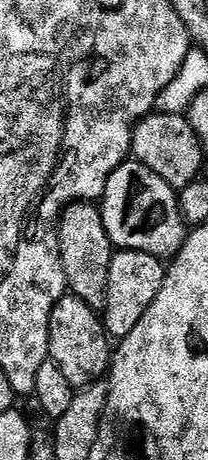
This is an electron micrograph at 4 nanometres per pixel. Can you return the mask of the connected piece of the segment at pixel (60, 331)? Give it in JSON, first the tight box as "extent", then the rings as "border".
{"extent":[49,295,113,390],"border":[[[65,295],[53,306],[49,322],[50,359],[61,366],[61,374],[76,390],[96,384],[108,375],[113,359],[113,344],[107,335],[100,313],[90,308],[81,298]]]}

